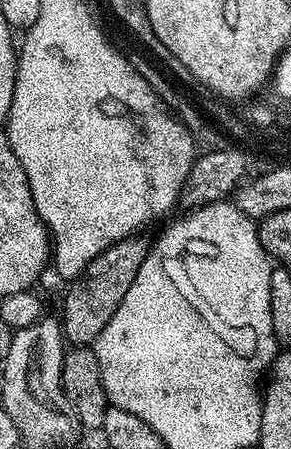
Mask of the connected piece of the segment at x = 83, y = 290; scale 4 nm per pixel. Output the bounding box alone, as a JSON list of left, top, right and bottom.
[61,235,149,346]

